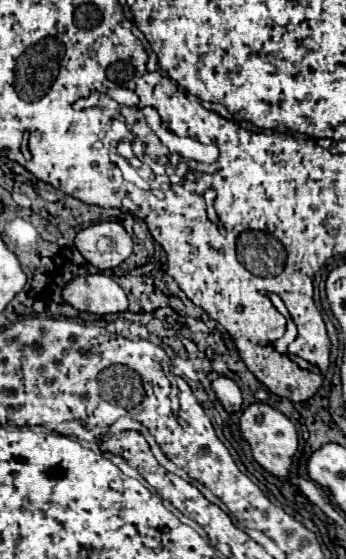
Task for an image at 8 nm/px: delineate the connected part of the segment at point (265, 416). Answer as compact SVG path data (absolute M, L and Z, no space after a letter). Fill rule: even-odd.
M254 402L242 412L240 430L242 430L242 436L250 442L250 448L252 448L252 454L254 454L256 462L260 466L264 466L270 474L274 474L278 478L286 478L288 472L290 472L292 456L298 448L296 426L276 408L272 408L268 404L262 404L262 402Z

